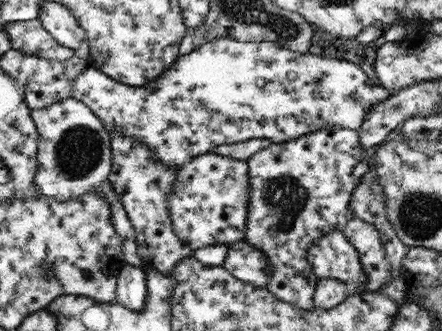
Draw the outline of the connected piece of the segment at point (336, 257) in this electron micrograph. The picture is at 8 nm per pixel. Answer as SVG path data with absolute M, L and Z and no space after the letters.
M333 231L317 240L307 250L307 261L310 263L312 273L317 279L337 279L346 286L347 296L367 291L367 274L363 272L362 262L354 247L342 236L342 232Z

